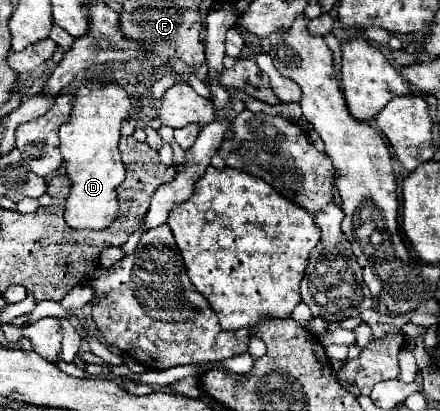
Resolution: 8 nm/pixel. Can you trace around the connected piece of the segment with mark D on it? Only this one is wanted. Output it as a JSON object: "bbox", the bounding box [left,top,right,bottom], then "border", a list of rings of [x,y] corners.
{"bbox":[59,78,131,230],"border":[[[97,78],[83,82],[77,88],[71,118],[59,130],[61,156],[73,182],[65,204],[65,220],[71,228],[103,230],[117,218],[119,206],[115,188],[125,180],[125,166],[117,150],[121,138],[119,130],[125,116],[131,114],[131,108],[129,94],[115,80]]]}

